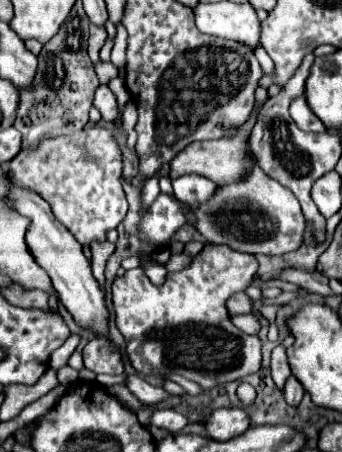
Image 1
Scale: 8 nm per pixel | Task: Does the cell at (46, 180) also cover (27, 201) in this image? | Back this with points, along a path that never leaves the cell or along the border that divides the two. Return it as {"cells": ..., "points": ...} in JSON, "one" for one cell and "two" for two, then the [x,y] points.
{"cells":"two","points":[[10,183],[14,183],[18,188],[36,192],[36,194],[39,194],[46,200],[51,206],[56,220],[59,220],[83,246]]}

